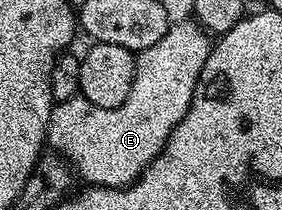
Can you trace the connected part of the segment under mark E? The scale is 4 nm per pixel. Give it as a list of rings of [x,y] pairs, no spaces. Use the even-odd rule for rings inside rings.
[[[193,19],[171,23],[168,34],[156,46],[137,53],[132,90],[128,90],[128,98],[120,106],[92,106],[81,94],[57,101],[48,118],[46,144],[54,147],[51,149],[81,179],[83,176],[87,185],[128,187],[162,153],[172,130],[188,114],[200,70],[208,62],[211,47],[206,29]]]

